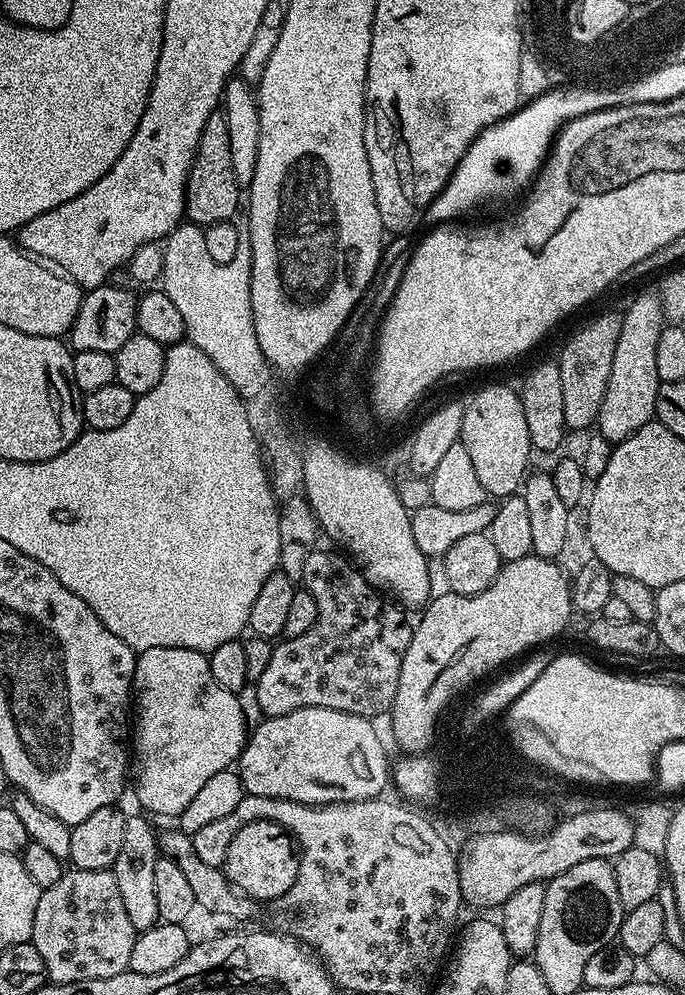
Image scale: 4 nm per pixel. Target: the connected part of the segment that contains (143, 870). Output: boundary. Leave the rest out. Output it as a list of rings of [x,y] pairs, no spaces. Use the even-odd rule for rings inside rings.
[[[139,815],[127,817],[122,847],[110,869],[114,874],[114,882],[118,882],[122,907],[130,918],[130,926],[134,926],[137,933],[145,932],[146,929],[161,923],[154,883],[154,865],[162,858],[158,851],[158,832],[157,829],[152,829],[153,821],[147,815]]]

